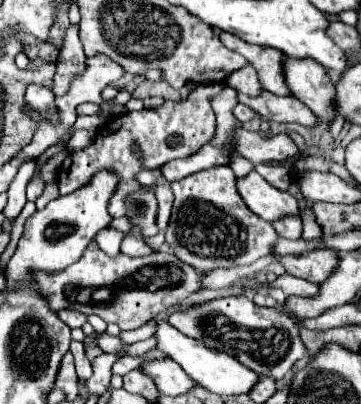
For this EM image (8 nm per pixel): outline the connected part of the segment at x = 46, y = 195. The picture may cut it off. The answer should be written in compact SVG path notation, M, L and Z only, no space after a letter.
M51 181L51 183L45 187L45 191L41 193L41 197L35 201L37 209L47 207L47 203L49 203L49 201L53 201L55 197L59 197L59 193L57 193L57 185L55 185L55 181Z

